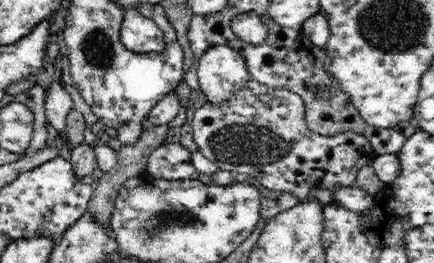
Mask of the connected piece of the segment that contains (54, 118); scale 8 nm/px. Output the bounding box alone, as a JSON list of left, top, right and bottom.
[44,80,73,140]

